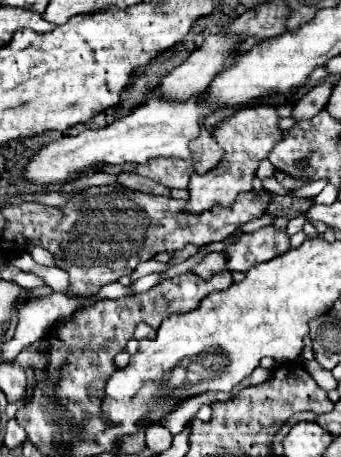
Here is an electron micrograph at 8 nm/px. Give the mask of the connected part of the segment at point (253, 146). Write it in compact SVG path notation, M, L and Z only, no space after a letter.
M269 104L241 108L233 116L217 122L215 130L213 130L213 138L225 150L225 156L213 170L209 170L201 176L199 174L191 176L189 186L187 186L189 200L187 200L185 212L201 214L201 212L213 208L215 204L231 206L235 202L237 194L249 192L251 178L259 166L259 160L267 158L271 148L283 138L283 132L277 128L277 122L279 122L277 110L275 110L275 106L269 106Z

